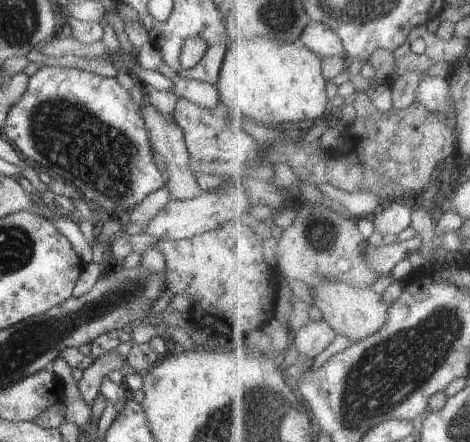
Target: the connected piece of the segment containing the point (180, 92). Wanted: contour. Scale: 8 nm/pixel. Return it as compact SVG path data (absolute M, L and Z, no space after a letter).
M179 77L173 80L171 90L178 98L183 98L197 104L199 107L213 109L221 102L215 85L211 85L196 79Z

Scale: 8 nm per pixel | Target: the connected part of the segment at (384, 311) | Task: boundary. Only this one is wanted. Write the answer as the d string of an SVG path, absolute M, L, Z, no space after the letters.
M332 278L330 281L319 282L318 292L312 291L312 296L315 298L314 305L322 310L324 320L352 342L367 339L389 324L392 304L382 298L382 293L371 287L362 288L344 281L334 281Z

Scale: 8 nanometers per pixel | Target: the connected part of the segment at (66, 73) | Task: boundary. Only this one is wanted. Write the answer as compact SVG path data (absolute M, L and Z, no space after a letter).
M41 66L35 74L29 76L26 92L23 94L21 101L12 106L7 114L6 123L3 128L8 142L24 156L24 159L26 158L30 163L38 164L38 166L41 166L43 170L50 173L56 179L71 185L92 207L101 206L102 210L107 212L110 217L119 219L124 212L132 211L134 206L142 202L150 192L154 192L165 185L166 178L162 177L163 173L156 167L156 156L151 149L148 131L141 117L140 108L130 90L124 89L116 81L116 78L103 77L92 71L83 71L81 69Z

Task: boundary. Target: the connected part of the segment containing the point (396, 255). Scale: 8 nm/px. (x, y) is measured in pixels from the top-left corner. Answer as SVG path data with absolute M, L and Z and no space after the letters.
M418 235L415 239L393 243L391 245L370 245L366 243L365 261L370 268L377 270L382 276L390 274L394 266L400 266L407 262L410 254L422 248L422 236Z

